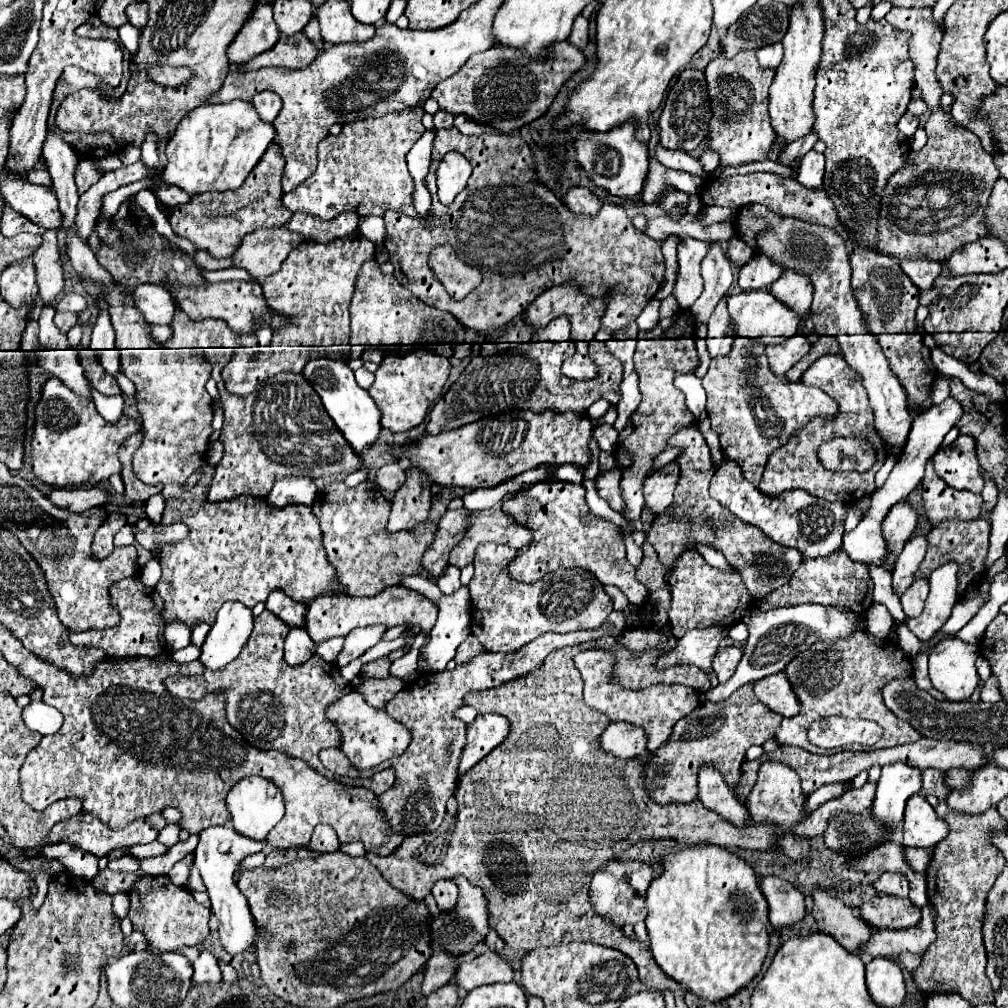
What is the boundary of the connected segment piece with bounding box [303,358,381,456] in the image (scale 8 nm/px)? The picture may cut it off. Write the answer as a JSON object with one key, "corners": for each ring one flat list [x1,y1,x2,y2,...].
{"corners":[[327,358,311,360,305,366,303,376,321,396,327,414,331,416,331,420,335,422,335,426,339,428,343,438,349,442,353,452,357,452,357,456,361,456,361,452,365,448,369,448,377,442,379,432,381,432,381,412,375,406,373,398,367,394,367,390,357,386,357,382,353,378,353,370,345,362,335,362,335,360,327,360]]}

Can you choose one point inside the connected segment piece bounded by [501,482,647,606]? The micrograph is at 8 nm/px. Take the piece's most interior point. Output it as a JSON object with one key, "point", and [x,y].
{"point":[565,534]}

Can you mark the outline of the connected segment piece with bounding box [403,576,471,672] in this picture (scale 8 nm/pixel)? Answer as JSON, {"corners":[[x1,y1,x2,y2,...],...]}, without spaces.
{"corners":[[405,576,403,578,403,586,415,590,415,592,421,592,425,598,429,598,437,608,439,608,439,618,437,618,437,624,433,626,431,630,431,640,429,644,425,644,421,648,421,654,423,658,427,660,427,672,443,672,447,662,453,660,455,656,455,650,457,646,471,634,471,614,469,614,469,590,467,586,461,586,455,594,451,596,445,596,437,584,433,580,427,580,425,576]]}

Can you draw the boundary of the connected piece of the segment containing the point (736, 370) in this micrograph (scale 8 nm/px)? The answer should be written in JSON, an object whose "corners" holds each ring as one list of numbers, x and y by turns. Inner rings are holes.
{"corners":[[735,336,729,356,711,360,703,388,707,392,705,410,711,420,711,430,717,432,725,458,739,464,745,480,751,484,759,484,767,456,781,448,795,430,803,428,813,416,829,418,837,414,837,402,833,398,825,396,819,388,775,376,765,356,765,344,741,336],[745,382,753,382,755,386,747,386]]}

